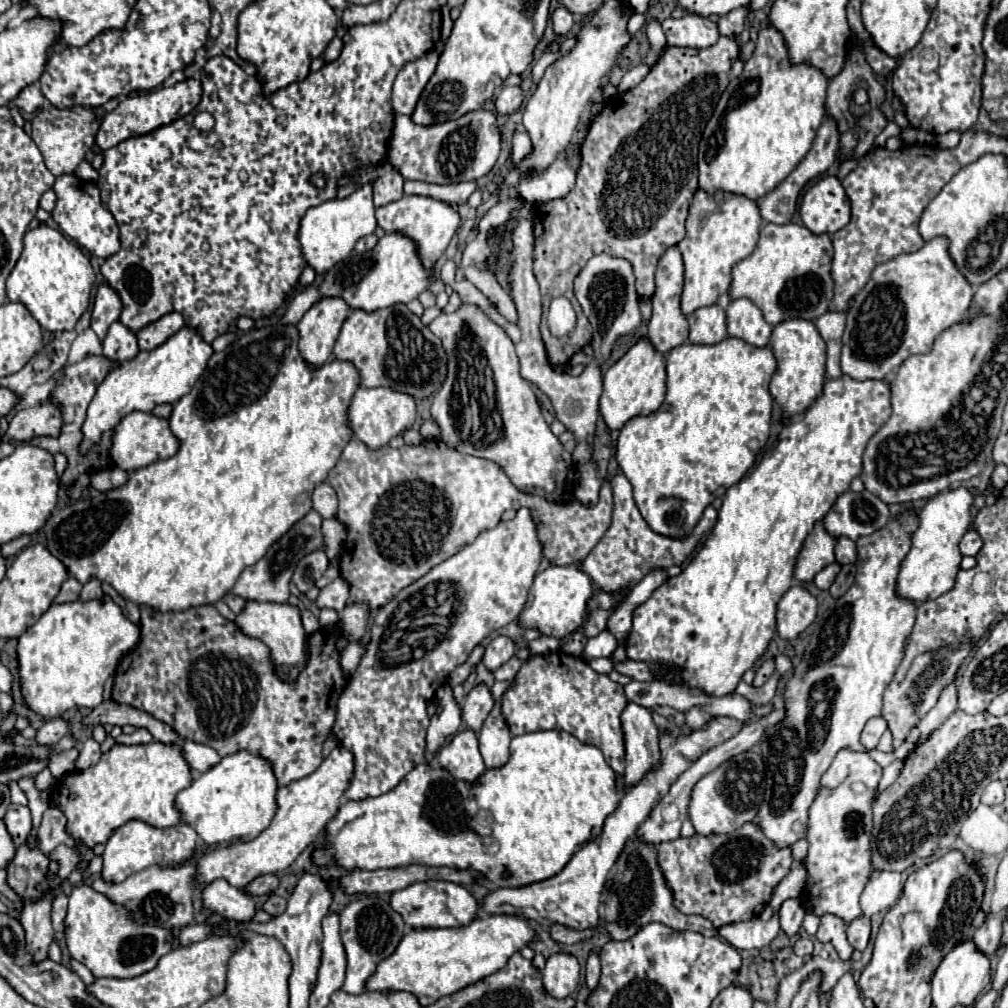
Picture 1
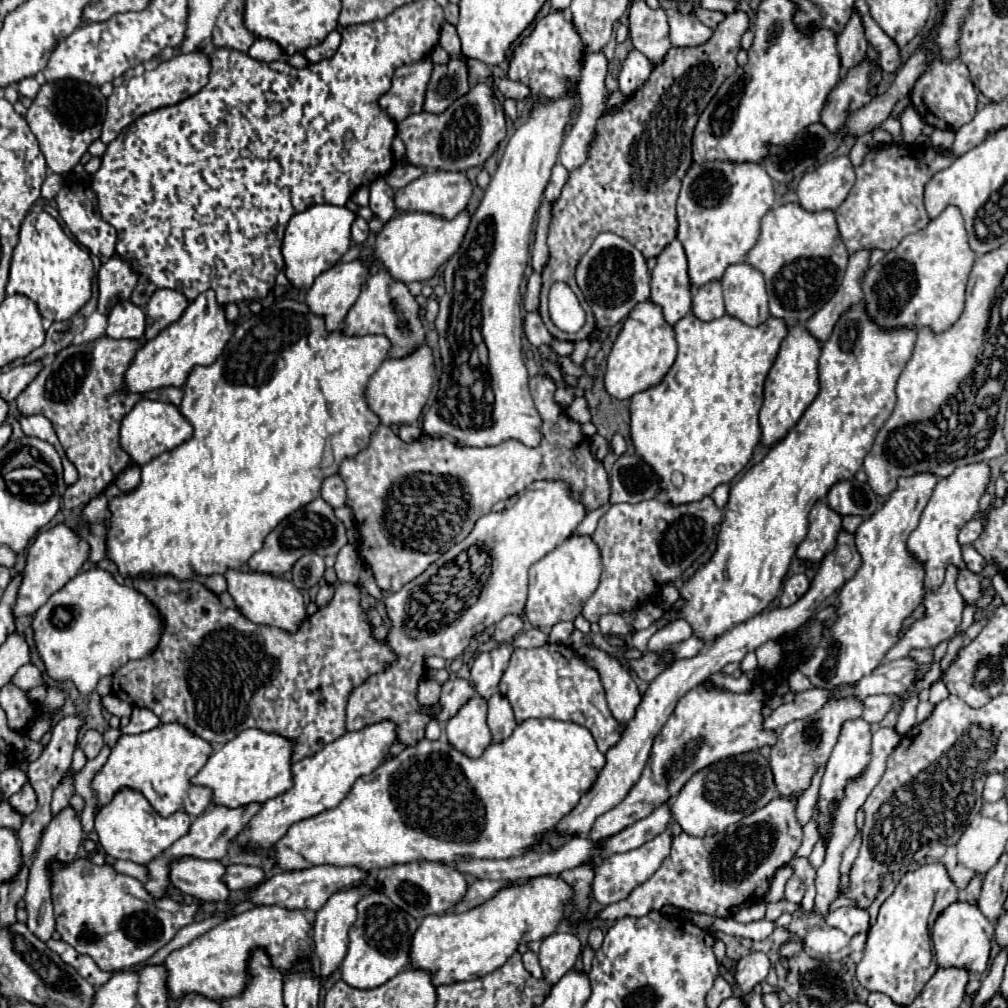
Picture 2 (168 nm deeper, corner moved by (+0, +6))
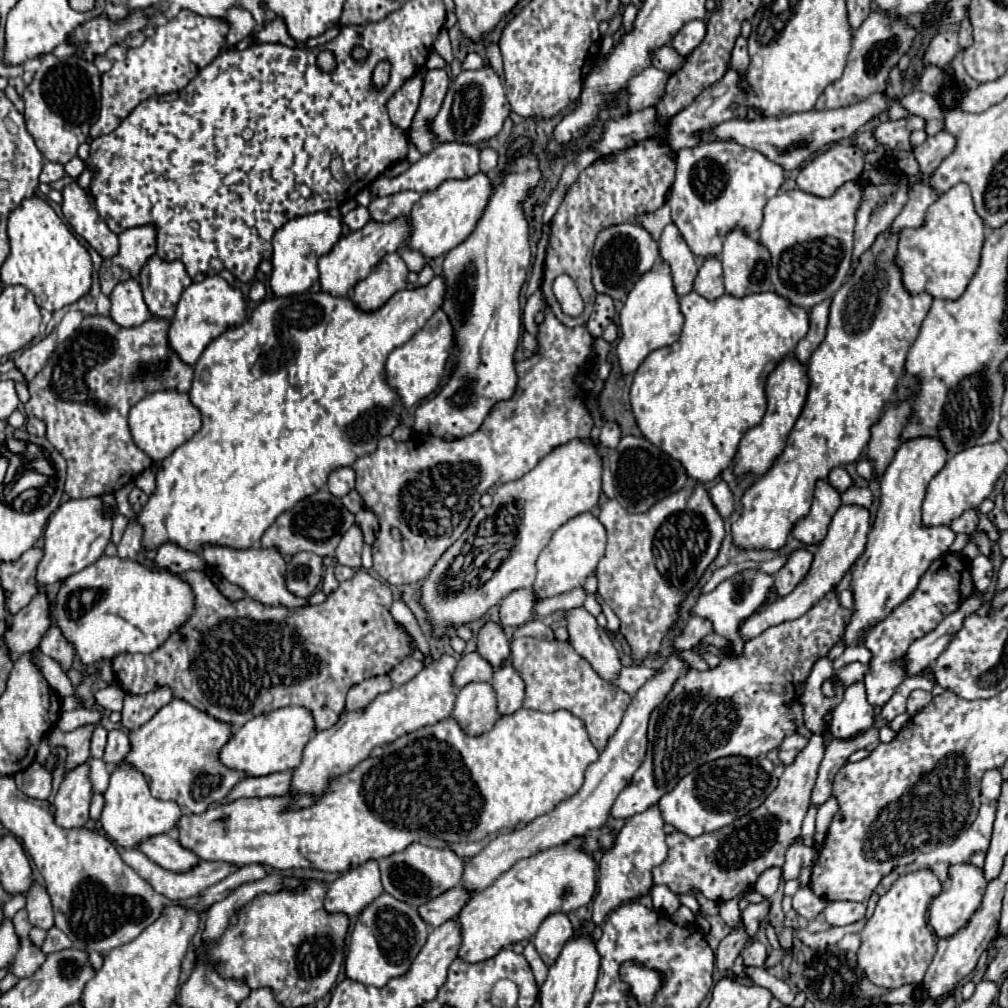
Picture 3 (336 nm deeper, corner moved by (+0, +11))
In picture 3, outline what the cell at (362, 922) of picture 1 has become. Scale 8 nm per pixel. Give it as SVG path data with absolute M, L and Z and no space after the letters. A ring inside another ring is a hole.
M382 893L374 899L358 917L352 937L350 951L346 955L346 977L362 985L384 987L392 977L400 977L408 971L414 957L426 943L426 923L414 907L394 899L388 893Z

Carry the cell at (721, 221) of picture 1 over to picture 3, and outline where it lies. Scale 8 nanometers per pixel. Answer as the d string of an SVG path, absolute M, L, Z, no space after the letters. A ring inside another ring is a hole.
M708 141L692 149L676 151L676 181L668 199L672 223L680 229L696 257L718 257L726 235L732 229L746 231L746 235L758 231L762 209L766 201L778 193L782 181L784 171L780 165L738 143Z

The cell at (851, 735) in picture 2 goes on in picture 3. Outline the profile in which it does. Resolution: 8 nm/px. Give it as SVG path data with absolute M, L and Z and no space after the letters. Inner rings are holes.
M864 683L850 685L842 703L832 715L832 735L836 739L852 739L866 733L874 725L874 707L866 701Z

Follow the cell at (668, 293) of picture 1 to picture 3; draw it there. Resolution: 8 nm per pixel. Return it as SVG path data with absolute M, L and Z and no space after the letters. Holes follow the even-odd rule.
M674 223L664 227L658 239L658 249L660 249L662 261L668 263L670 267L676 295L678 297L688 295L692 291L692 283L694 283L694 275L698 273L698 267L696 267L696 257L688 249L686 241L682 239Z

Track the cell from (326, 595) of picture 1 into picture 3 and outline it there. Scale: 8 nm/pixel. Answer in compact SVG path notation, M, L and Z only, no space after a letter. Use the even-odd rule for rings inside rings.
M352 525L336 547L336 559L340 565L360 569L360 551L362 551L362 533L356 525Z

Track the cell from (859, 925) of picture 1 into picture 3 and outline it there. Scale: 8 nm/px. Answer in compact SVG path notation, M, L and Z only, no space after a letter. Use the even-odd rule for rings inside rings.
M830 901L824 909L824 919L830 925L850 925L856 923L864 917L866 913L866 903L856 903L856 901Z

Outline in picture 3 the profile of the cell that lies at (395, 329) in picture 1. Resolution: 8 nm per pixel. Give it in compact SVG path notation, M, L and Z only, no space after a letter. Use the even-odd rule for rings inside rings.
M398 253L386 255L372 273L350 293L350 299L364 313L378 311L394 293L408 287L408 267Z

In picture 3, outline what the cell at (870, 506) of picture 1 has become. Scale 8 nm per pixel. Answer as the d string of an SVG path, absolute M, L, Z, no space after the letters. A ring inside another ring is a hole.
M836 467L830 471L828 475L828 483L838 491L838 493L844 493L846 489L850 489L854 485L854 479L848 475L848 471L844 467Z

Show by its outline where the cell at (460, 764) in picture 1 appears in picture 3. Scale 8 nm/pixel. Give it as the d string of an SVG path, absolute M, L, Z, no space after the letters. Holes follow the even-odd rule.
M468 683L456 695L454 721L468 735L482 735L494 727L500 717L496 709L496 693L490 683Z

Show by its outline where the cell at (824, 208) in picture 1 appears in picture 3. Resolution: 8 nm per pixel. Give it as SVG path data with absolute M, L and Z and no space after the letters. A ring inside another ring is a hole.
M832 145L826 153L818 155L806 167L800 169L796 183L798 189L816 195L830 197L838 187L848 181L858 181L864 169L864 153L852 145Z

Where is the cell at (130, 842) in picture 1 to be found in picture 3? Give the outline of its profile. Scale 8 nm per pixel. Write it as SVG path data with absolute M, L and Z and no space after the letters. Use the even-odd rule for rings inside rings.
M124 763L112 771L110 785L104 793L104 801L106 801L106 805L104 805L102 817L100 817L102 829L118 847L124 847L124 849L136 849L140 843L144 843L146 839L150 839L154 835L170 833L172 829L176 829L178 819L182 817L182 809L178 807L178 803L154 799L150 795L144 775Z

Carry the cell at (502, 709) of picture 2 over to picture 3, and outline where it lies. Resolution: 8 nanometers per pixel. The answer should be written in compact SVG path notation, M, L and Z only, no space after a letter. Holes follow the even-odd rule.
M506 665L494 673L492 687L496 691L496 701L498 701L498 711L500 715L512 715L522 707L524 699L524 683L514 671L514 667Z

